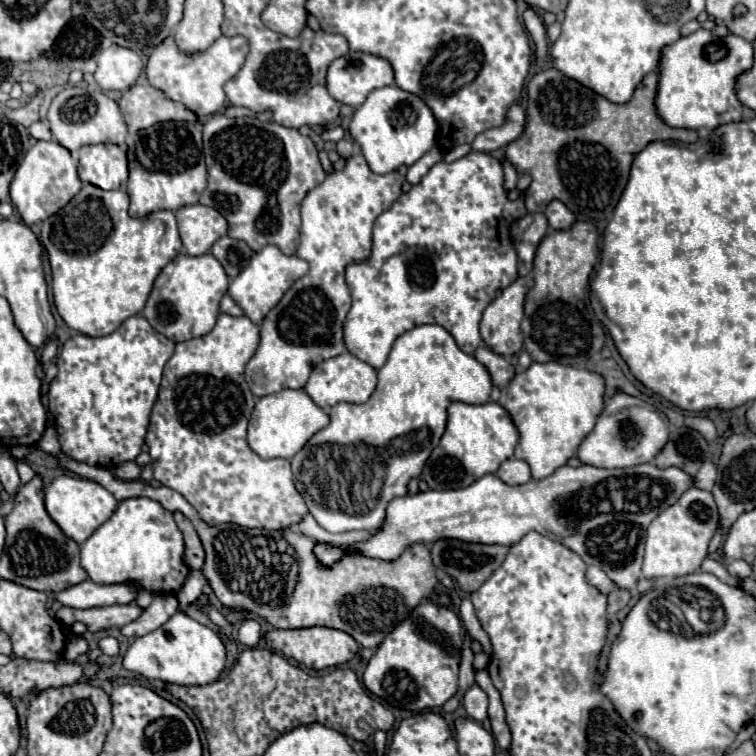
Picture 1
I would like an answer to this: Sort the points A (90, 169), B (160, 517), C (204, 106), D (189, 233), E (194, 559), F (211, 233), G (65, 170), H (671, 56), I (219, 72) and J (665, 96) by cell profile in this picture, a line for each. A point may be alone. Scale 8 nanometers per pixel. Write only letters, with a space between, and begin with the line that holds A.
A
B
C I
D F
E
G
H J

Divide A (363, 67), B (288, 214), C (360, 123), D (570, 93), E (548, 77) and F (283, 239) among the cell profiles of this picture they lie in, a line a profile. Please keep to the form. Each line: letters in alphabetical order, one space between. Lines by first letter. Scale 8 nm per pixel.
A
B F
C
D E

